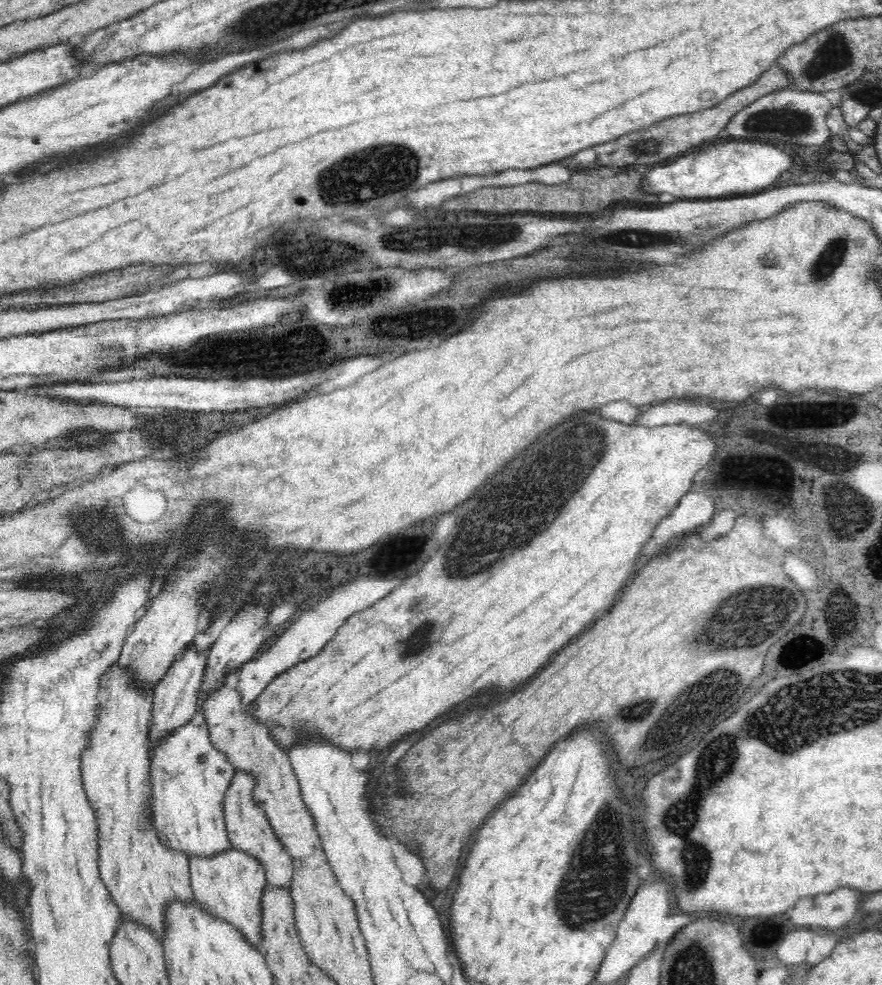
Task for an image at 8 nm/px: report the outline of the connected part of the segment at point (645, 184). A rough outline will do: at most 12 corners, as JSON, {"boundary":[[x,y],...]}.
{"boundary":[[730,142],[644,168],[644,194],[752,195],[792,166],[784,146]]}

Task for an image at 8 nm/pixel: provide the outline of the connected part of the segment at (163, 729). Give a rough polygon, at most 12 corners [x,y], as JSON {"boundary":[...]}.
{"boundary":[[194,643],[153,692],[150,759],[158,740],[197,718],[209,650]]}

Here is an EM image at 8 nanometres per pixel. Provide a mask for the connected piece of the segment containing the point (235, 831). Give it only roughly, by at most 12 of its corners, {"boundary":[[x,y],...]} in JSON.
{"boundary":[[236,770],[223,800],[231,846],[264,867],[269,886],[291,886],[294,863]]}

